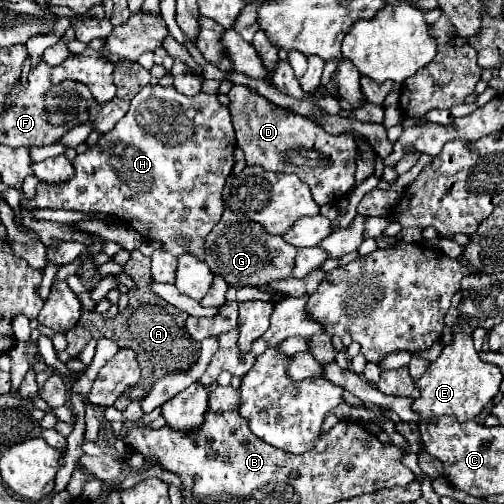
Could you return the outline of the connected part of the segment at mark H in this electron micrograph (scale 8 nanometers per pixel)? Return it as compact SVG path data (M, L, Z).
M148 84L132 98L126 116L120 118L110 132L102 134L94 146L72 160L76 174L66 184L54 188L38 182L38 194L30 206L104 212L130 224L146 240L162 242L164 250L174 256L190 252L204 258L204 238L220 222L224 212L222 188L234 166L234 150L236 140L230 110L222 106L214 94L200 92L190 98L176 92L172 86L162 88L158 84Z

